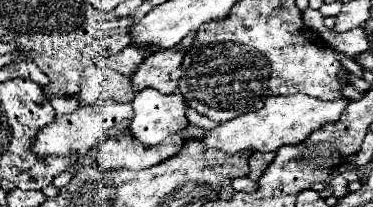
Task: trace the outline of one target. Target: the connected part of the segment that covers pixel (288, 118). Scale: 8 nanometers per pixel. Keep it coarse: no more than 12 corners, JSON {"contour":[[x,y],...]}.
{"contour":[[273,96],[205,130],[205,148],[275,152],[337,122],[349,98]]}

